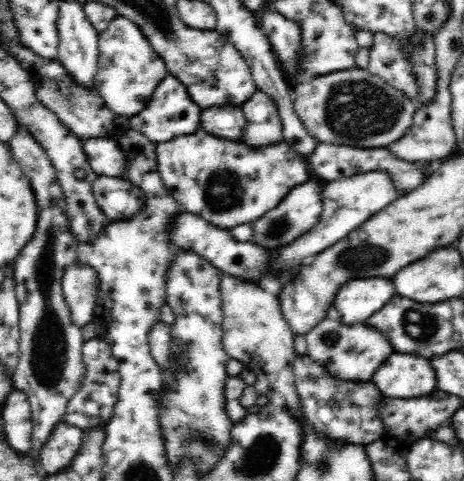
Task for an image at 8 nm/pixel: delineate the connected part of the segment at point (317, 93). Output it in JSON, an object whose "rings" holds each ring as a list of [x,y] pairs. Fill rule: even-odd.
{"rings":[[[359,46],[354,63],[352,69],[300,80],[292,90],[293,110],[320,143],[363,149],[388,147],[412,126],[419,103],[366,70],[369,48]]]}

